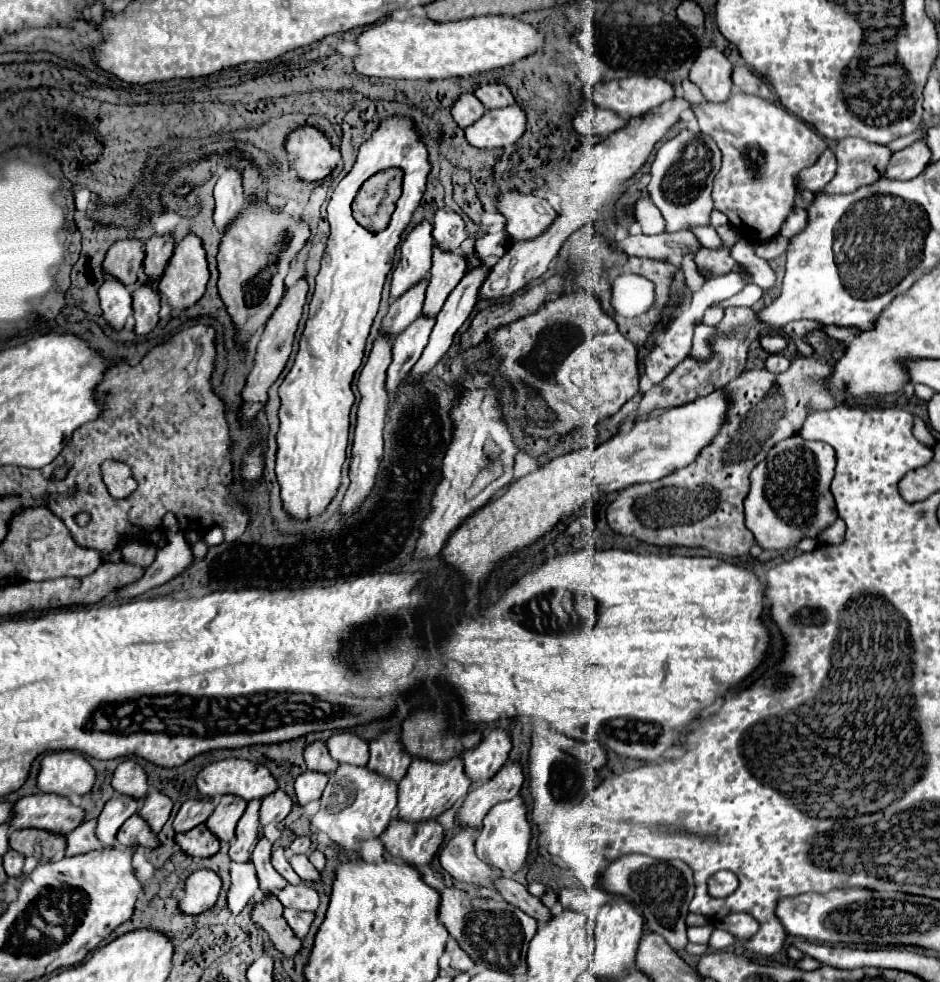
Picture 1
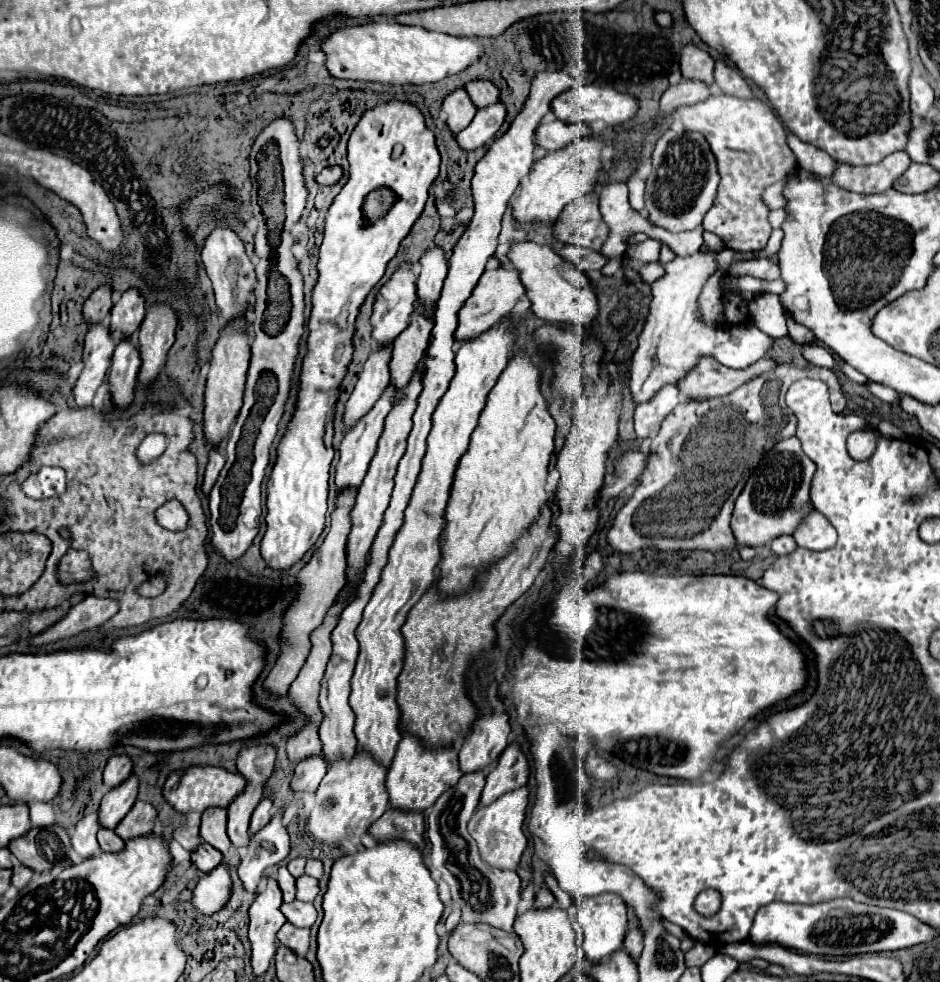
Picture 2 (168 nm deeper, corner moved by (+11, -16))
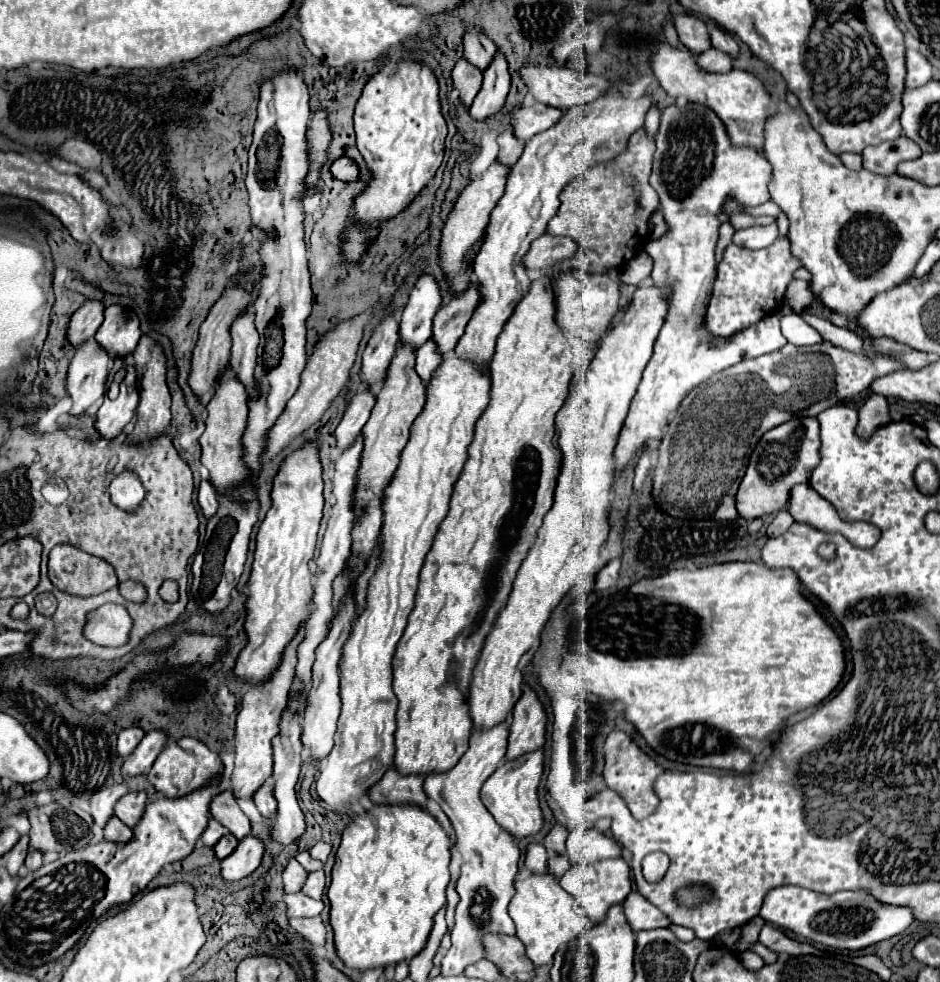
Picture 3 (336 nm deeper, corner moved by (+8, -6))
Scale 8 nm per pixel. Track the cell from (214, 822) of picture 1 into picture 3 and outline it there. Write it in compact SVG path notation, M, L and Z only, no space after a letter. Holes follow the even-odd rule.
M231 788L223 790L219 796L211 802L211 816L219 820L237 840L243 840L251 832L249 818L243 814L243 810L237 804L237 798Z

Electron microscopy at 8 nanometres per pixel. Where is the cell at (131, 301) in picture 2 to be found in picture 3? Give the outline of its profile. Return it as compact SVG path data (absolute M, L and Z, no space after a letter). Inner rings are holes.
M117 304L105 308L105 320L95 334L95 340L111 358L127 358L135 350L139 338L139 318L133 312L125 312Z

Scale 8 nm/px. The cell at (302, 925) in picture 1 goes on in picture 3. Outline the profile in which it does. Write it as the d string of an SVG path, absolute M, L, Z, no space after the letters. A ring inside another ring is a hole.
M315 916L315 918L289 918L289 922L311 944L315 944L315 946L325 944L327 930L325 930L325 924L323 924L321 916Z

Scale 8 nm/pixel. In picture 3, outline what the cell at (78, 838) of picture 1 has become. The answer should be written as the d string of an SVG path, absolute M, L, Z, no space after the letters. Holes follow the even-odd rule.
M117 784L113 788L105 788L105 790L99 790L97 794L91 796L91 816L95 820L97 826L105 826L107 820L113 816L113 806L115 802L125 796L129 792L127 784Z

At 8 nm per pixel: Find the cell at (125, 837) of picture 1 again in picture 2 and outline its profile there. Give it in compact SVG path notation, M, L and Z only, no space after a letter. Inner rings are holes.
M108 828L98 830L98 844L104 852L120 852L124 848L124 840L116 836L114 830L108 830Z

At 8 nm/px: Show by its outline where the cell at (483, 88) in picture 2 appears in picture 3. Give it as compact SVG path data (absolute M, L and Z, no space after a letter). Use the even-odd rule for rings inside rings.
M469 28L469 30L463 34L463 50L465 50L463 56L465 56L471 64L475 64L477 68L485 70L485 68L491 64L495 52L497 52L497 46L495 46L495 42L493 42L485 32L481 32L479 28Z

